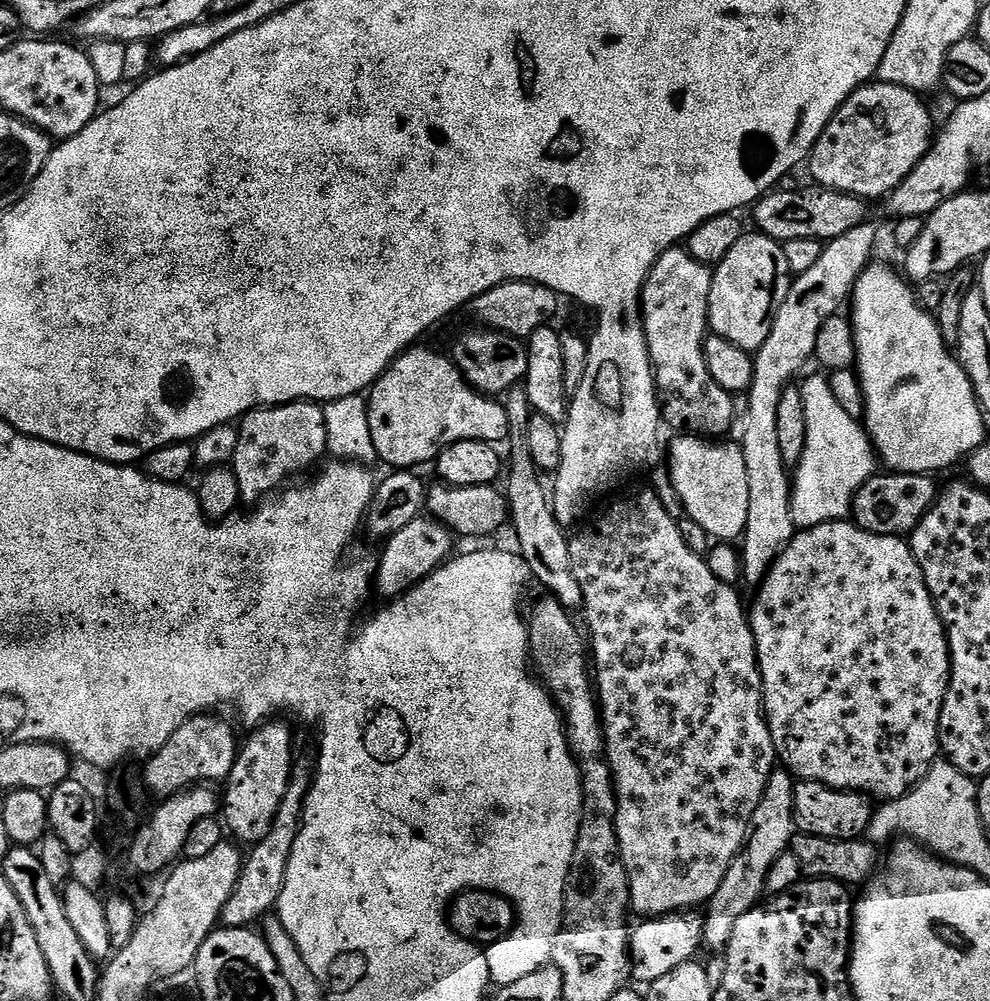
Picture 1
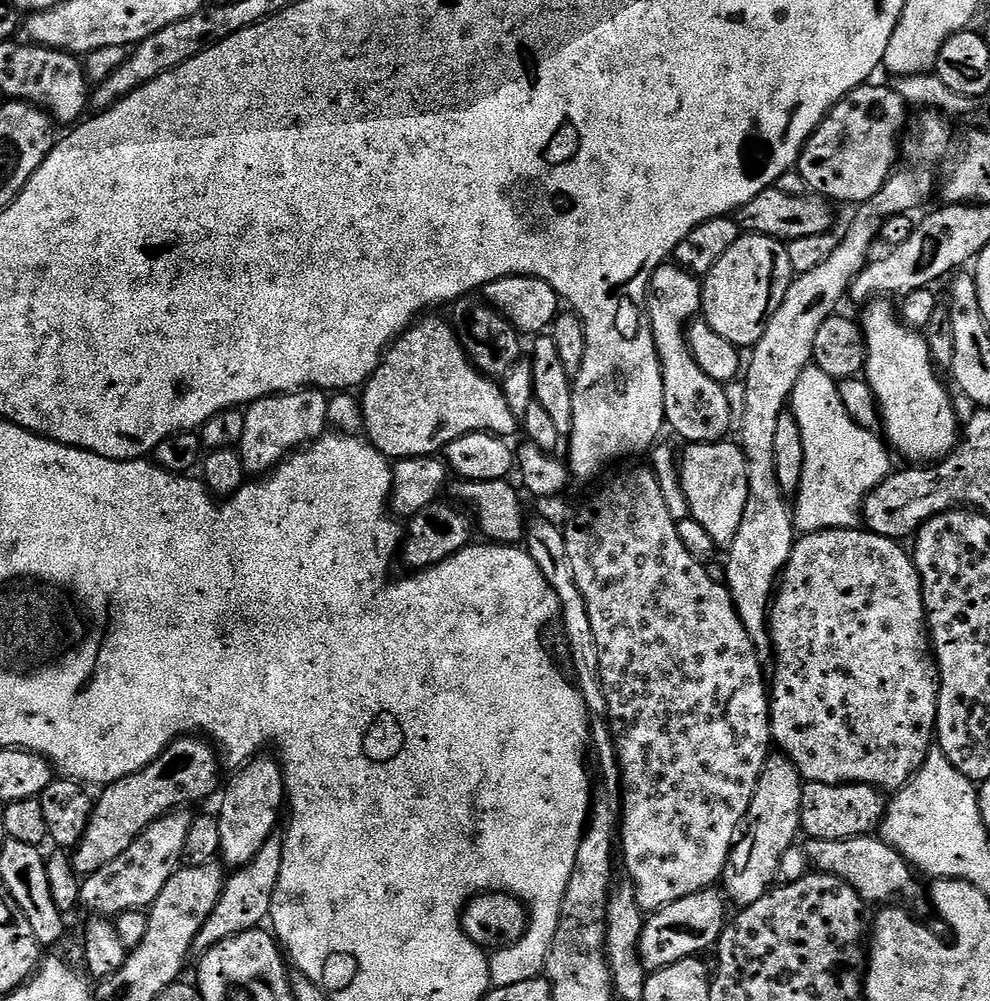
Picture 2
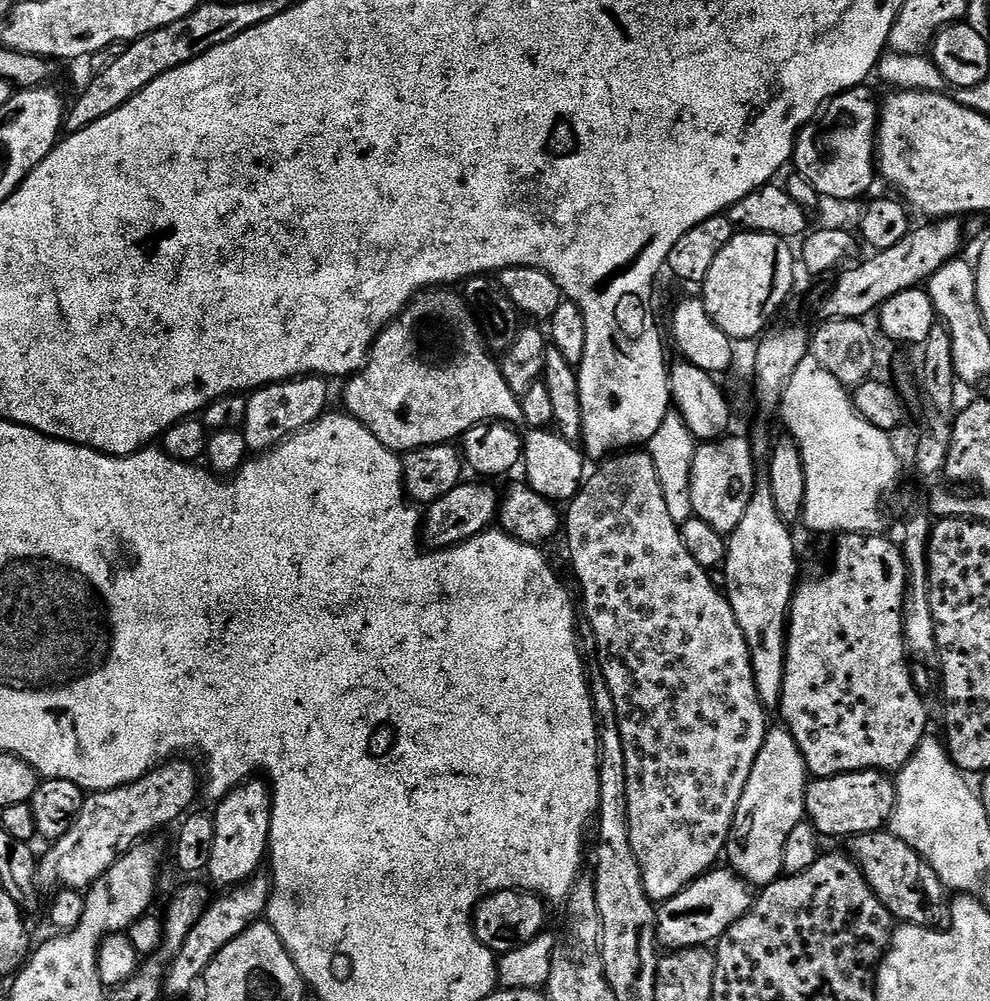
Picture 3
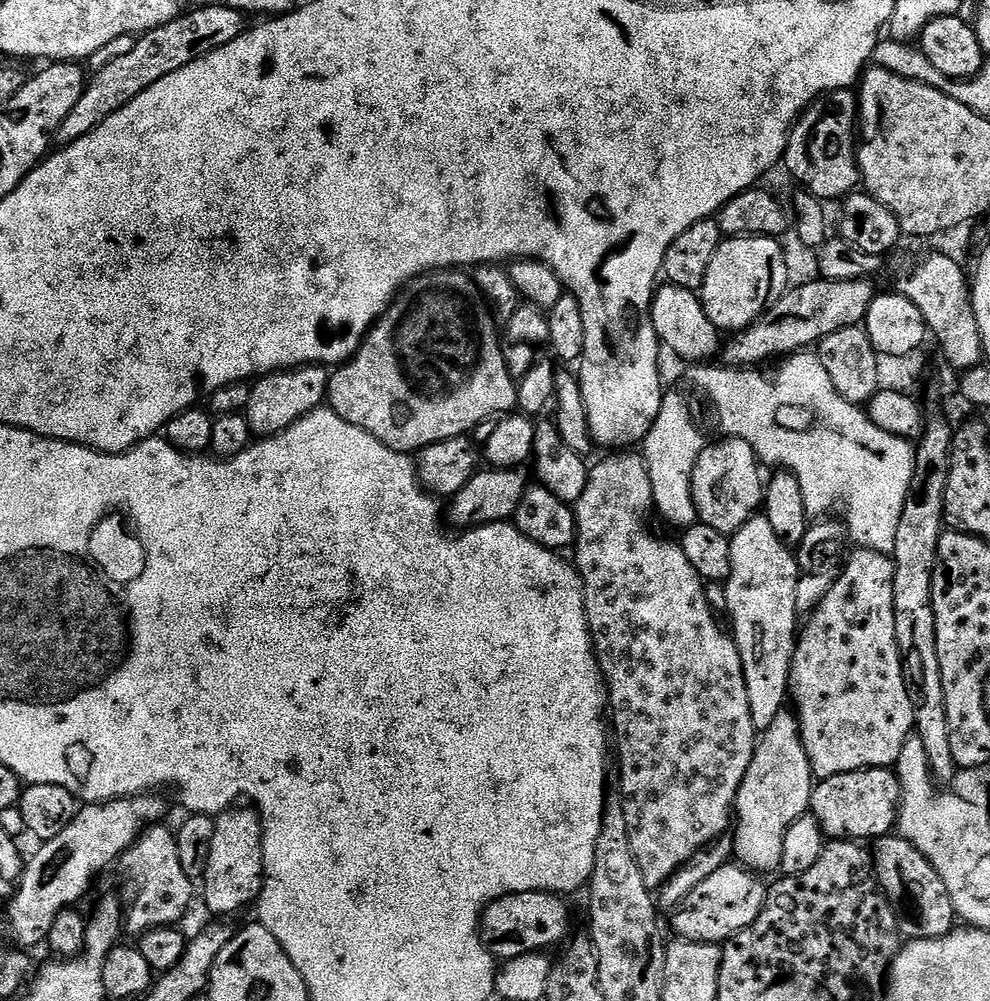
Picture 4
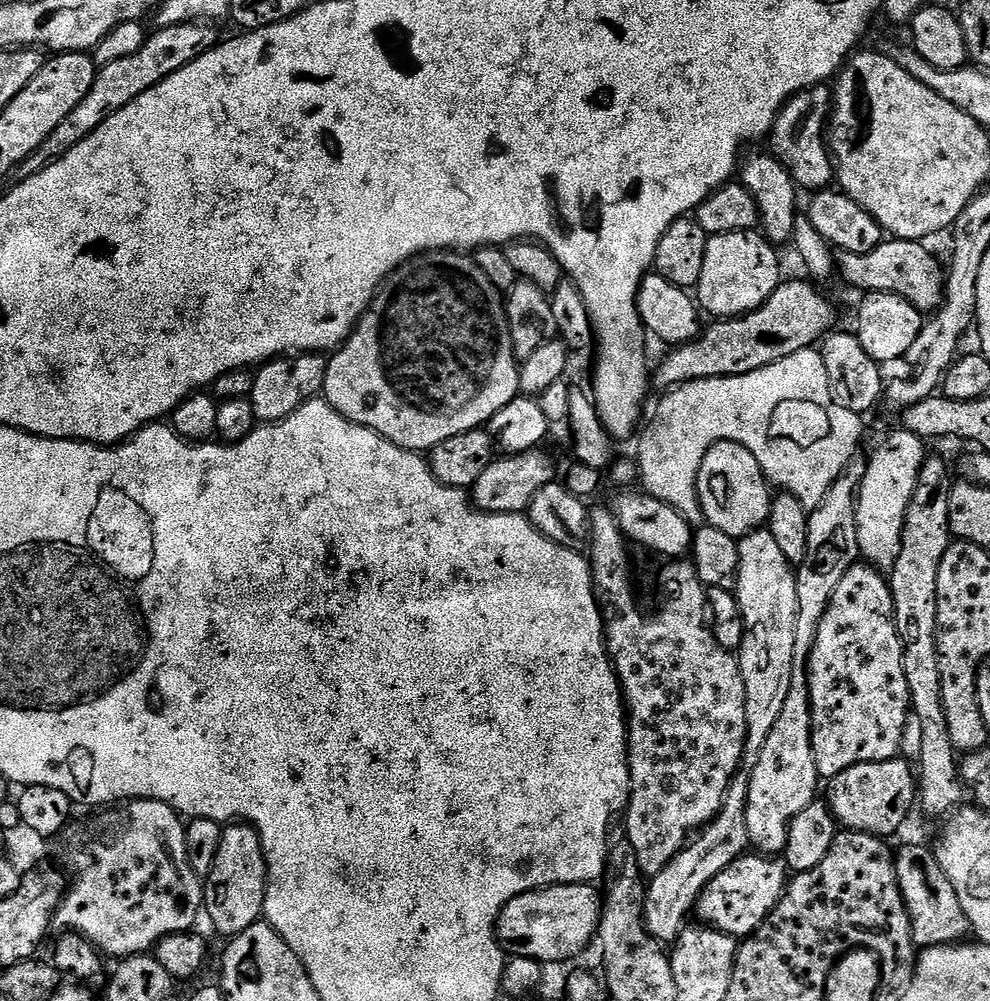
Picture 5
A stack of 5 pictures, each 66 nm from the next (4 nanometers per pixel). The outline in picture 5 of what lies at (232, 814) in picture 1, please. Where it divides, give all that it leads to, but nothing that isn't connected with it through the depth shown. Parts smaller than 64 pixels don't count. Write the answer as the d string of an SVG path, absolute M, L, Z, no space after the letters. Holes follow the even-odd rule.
M233 822L224 828L222 842L218 842L218 854L210 874L203 881L203 915L208 916L216 932L223 938L231 938L250 930L264 915L268 867L264 861L264 851L260 835L251 824Z

